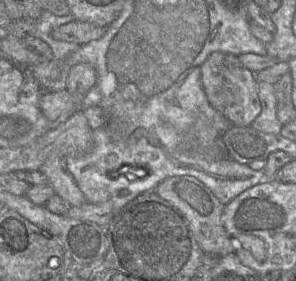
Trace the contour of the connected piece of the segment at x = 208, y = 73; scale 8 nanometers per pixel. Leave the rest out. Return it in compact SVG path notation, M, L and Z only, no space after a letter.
M213 52L201 66L201 83L209 104L232 125L251 126L261 112L258 81L255 73L245 68L238 56L231 53Z

